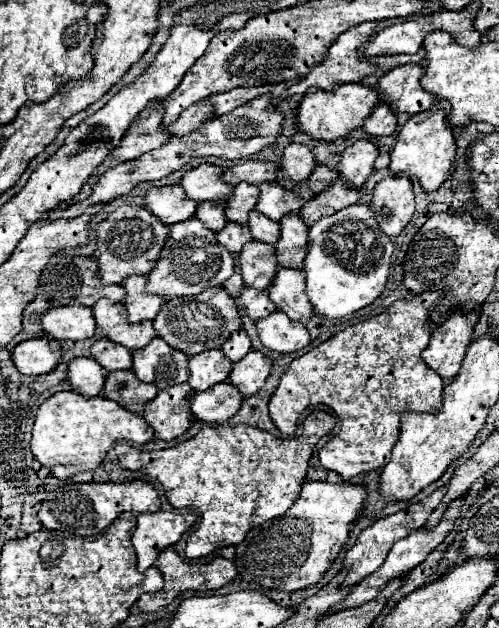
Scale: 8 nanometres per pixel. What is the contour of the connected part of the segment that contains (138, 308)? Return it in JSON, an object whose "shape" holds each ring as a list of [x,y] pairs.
{"shape":[[[128,276],[128,280],[124,280],[122,284],[122,288],[126,290],[126,298],[122,300],[122,304],[126,308],[128,320],[132,320],[134,324],[154,320],[160,306],[166,300],[162,296],[144,292],[144,284],[146,284],[146,276]]]}

